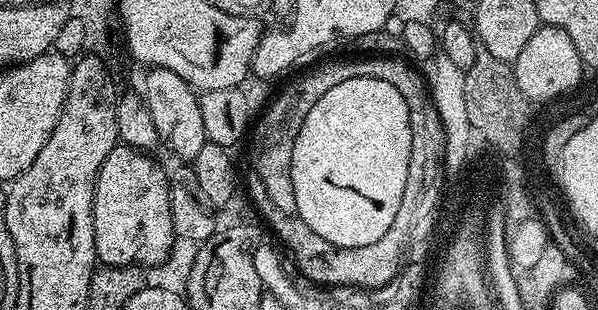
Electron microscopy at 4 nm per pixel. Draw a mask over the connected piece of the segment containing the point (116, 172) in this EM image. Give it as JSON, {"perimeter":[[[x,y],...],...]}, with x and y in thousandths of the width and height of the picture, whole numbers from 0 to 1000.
{"perimeter":[[[196,465],[177,503],[161,571],[154,661],[157,800],[162,835],[177,858],[231,858],[249,865],[274,845],[289,777],[284,697],[283,565],[241,490]]]}

